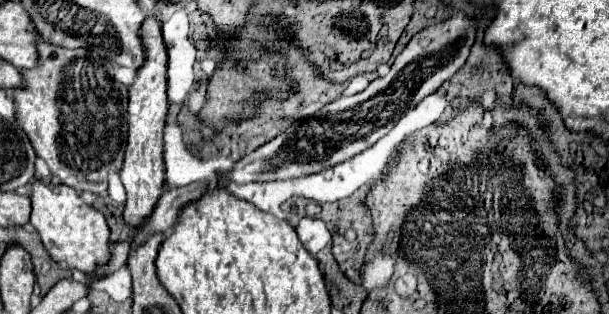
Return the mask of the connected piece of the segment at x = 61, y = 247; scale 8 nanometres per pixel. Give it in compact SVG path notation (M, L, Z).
M34 178L30 182L30 200L30 224L38 230L44 248L52 254L56 262L66 262L72 270L82 270L90 276L98 264L108 260L110 230L104 220L104 214L94 206L86 204L74 188L68 188L64 184L56 184L52 188L42 178Z

